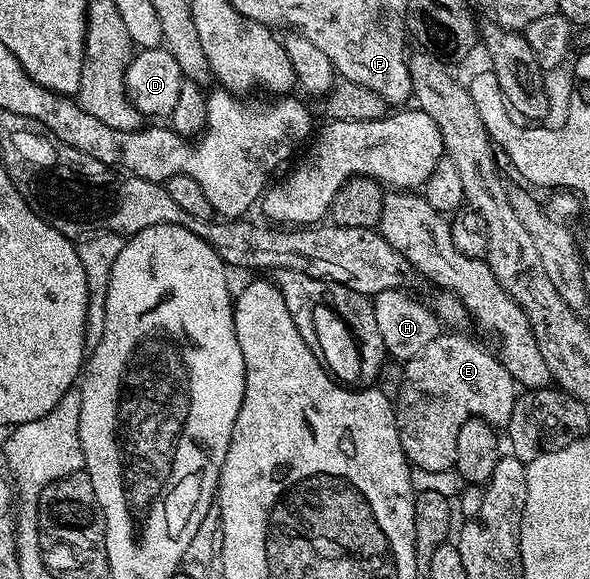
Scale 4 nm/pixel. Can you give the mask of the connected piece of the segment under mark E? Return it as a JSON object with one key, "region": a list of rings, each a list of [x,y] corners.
{"region":[[[442,332],[419,356],[404,363],[401,391],[397,398],[395,394],[397,431],[403,452],[419,470],[452,471],[459,428],[469,418],[483,418],[495,428],[508,427],[517,403],[519,387],[500,357],[461,333],[465,332]]]}

